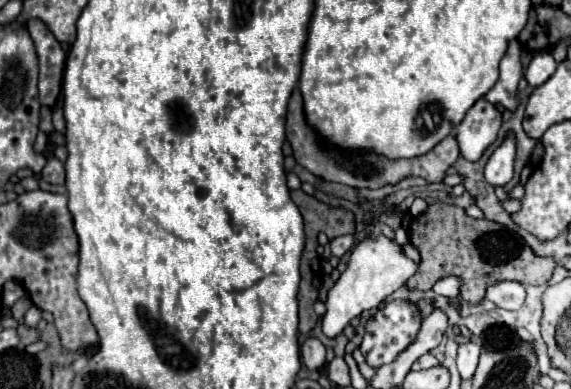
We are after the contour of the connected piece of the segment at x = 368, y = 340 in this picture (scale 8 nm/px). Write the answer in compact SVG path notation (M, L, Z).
M390 300L384 308L378 308L374 316L370 316L364 324L364 338L360 344L360 352L366 358L366 364L374 370L378 370L384 364L394 362L394 358L414 342L418 336L418 330L422 326L422 316L418 310L418 304L410 300Z

